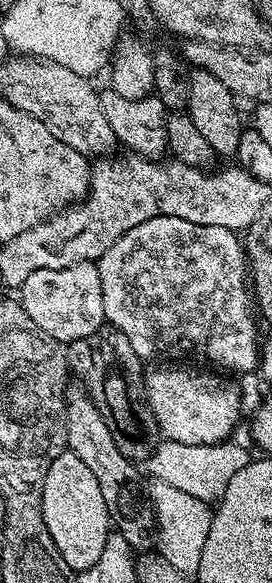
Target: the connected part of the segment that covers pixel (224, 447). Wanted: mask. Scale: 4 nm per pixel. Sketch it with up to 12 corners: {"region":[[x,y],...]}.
{"region":[[161,440],[147,465],[156,481],[216,504],[250,460],[235,440]]}

